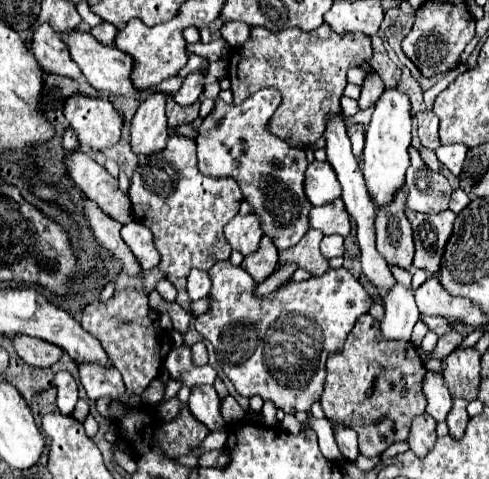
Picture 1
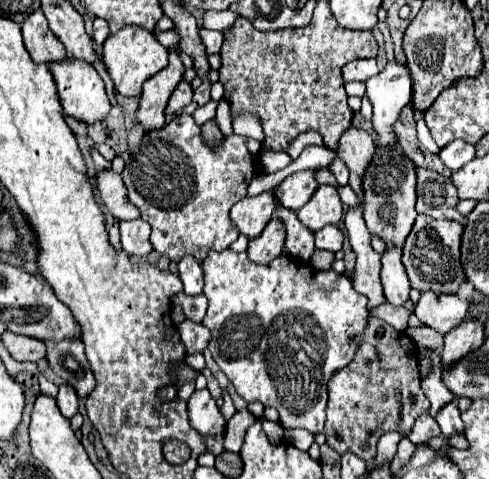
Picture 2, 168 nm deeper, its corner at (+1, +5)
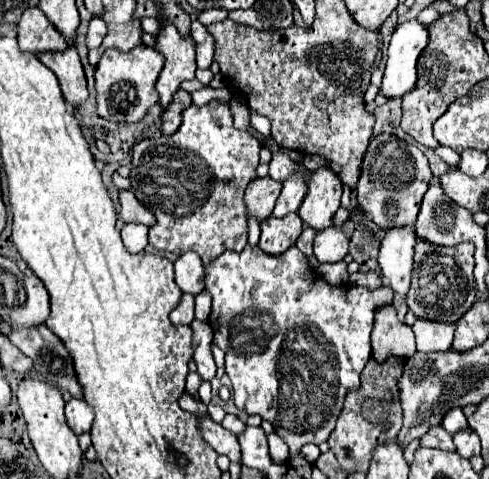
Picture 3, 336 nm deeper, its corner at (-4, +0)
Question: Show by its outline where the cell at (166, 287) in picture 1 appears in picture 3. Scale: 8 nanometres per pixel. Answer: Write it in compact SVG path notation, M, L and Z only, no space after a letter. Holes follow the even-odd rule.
M201 292L195 296L195 320L207 320L209 316L209 308L211 308L211 300L209 300L209 292Z

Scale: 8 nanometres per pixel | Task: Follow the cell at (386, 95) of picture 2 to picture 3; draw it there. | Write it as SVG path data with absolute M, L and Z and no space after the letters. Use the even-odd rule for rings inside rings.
M417 18L399 22L389 42L389 58L381 92L389 98L401 98L417 82L417 58L429 44L427 26Z

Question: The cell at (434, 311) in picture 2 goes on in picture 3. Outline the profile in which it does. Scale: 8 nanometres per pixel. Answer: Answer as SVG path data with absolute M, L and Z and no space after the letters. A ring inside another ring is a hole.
M415 320L413 324L417 352L447 352L453 344L455 324Z

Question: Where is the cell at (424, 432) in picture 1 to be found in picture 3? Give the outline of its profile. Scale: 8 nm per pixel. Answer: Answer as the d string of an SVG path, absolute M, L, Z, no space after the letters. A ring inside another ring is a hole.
M441 426L431 428L425 436L421 436L421 446L441 448L441 450L455 450L453 436L449 436L449 434L445 432L445 428L441 428Z

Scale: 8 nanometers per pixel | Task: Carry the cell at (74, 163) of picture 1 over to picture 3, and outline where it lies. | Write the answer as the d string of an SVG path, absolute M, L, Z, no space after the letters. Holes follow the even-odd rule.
M123 190L119 192L119 200L121 200L121 218L125 222L141 222L145 226L153 226L155 224L155 216L153 212L149 212L149 208L145 208L131 190Z

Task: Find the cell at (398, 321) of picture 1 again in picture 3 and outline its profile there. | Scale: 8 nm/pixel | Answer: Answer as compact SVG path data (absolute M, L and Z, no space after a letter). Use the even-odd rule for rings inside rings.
M413 226L389 228L379 246L379 268L385 282L395 290L395 294L407 296L411 268L413 268L413 248L417 236Z

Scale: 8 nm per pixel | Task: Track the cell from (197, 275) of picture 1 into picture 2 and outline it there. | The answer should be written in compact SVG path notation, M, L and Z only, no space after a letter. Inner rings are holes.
M184 257L178 263L180 279L184 283L184 293L186 295L198 295L202 293L204 287L204 273L200 271L200 263L194 257Z

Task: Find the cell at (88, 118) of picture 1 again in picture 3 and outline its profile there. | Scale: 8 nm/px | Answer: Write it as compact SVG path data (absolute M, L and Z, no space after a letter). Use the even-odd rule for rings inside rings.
M69 46L61 52L43 52L37 54L37 58L57 74L63 98L71 106L79 106L87 100L87 80L75 48Z

